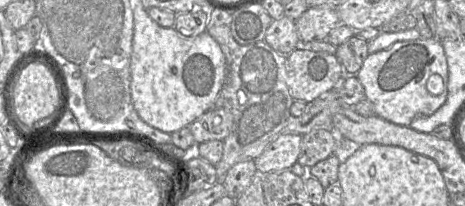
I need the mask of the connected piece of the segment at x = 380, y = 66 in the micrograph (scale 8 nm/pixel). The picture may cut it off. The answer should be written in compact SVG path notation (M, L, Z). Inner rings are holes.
M439 39L396 42L386 50L368 55L356 76L364 87L365 98L374 105L375 115L401 126L409 126L416 118L433 114L447 98L448 64Z

